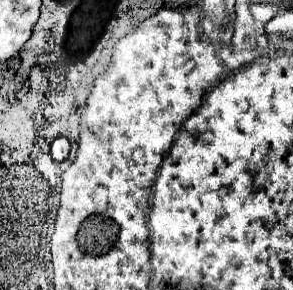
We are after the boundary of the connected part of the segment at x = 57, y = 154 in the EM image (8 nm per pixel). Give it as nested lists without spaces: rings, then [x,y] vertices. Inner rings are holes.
[[[57,137],[53,143],[51,143],[51,157],[55,161],[65,161],[69,155],[69,141],[65,137]]]

